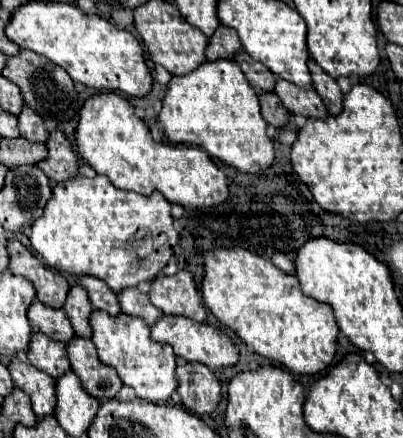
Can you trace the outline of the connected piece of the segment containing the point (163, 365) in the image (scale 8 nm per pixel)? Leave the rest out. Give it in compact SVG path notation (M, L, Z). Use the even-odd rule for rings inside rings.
M94 310L90 314L90 326L92 326L92 342L98 350L100 362L112 366L118 372L120 380L136 390L136 396L140 400L146 402L170 400L172 392L176 390L176 374L174 374L176 356L172 346L150 340L148 324L124 312L110 316L102 310Z

